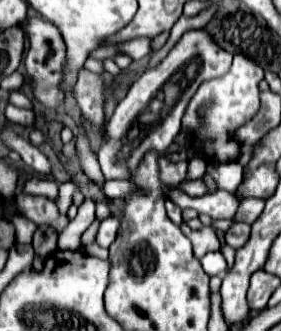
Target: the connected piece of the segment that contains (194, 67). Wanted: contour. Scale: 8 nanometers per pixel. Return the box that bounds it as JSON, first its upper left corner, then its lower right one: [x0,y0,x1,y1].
[98,29,232,179]

